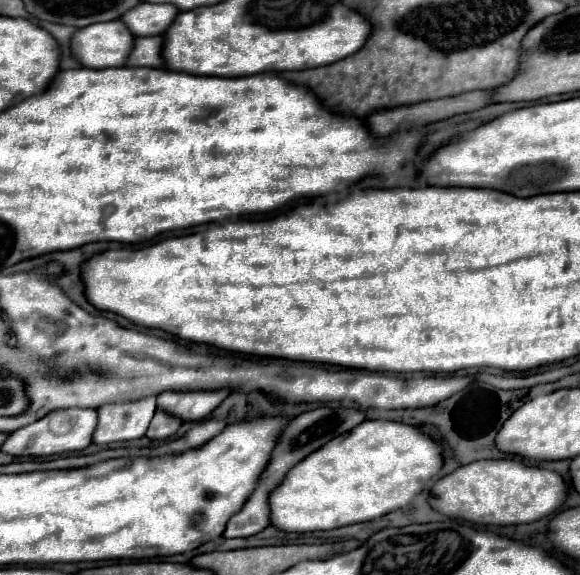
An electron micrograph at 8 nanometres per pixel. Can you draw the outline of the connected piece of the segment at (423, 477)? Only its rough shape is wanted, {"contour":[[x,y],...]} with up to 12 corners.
{"contour":[[364,421],[270,495],[298,533],[406,509],[440,479],[422,429]]}

